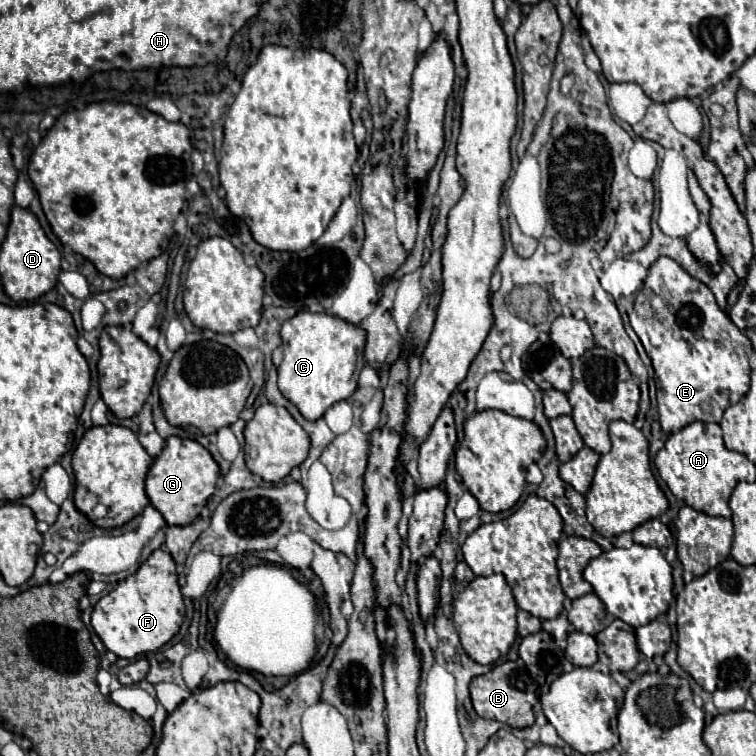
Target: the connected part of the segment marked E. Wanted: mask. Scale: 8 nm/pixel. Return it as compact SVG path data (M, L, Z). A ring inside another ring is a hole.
M659 257L649 267L649 277L635 299L629 321L651 357L659 423L667 435L681 431L693 421L719 423L723 411L747 395L751 341L719 309L709 287L695 281L673 259Z

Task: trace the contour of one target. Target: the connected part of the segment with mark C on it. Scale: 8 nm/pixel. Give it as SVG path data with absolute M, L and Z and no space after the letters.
M299 311L281 327L283 363L279 365L279 391L307 421L317 421L335 403L349 399L357 389L359 373L365 367L365 333L357 325L329 313Z

